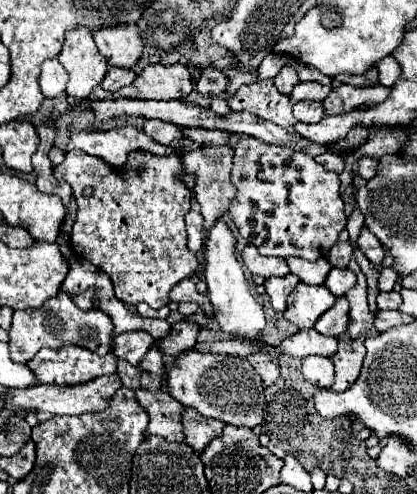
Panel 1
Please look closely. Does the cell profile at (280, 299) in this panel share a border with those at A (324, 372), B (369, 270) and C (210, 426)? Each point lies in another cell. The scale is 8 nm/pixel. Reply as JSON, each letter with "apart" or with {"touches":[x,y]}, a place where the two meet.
{"A":"apart","B":"apart","C":"apart"}

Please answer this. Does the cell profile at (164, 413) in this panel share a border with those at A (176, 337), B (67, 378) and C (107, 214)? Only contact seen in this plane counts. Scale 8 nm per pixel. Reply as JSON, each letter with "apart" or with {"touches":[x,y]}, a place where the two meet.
{"A":"apart","B":"apart","C":"apart"}

